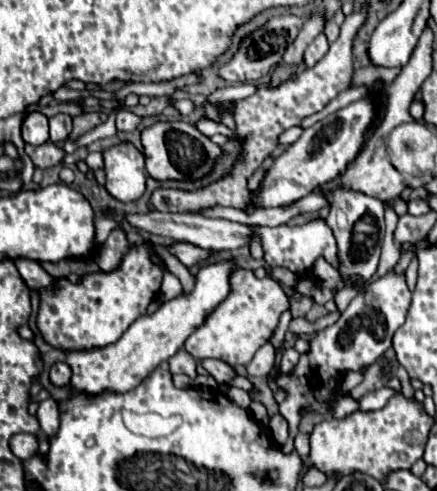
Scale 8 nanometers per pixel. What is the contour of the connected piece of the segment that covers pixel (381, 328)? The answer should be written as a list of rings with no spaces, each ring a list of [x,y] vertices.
[[[390,269],[386,275],[378,277],[362,291],[358,291],[348,309],[340,313],[340,319],[332,327],[312,337],[310,353],[300,355],[300,361],[290,375],[278,377],[278,385],[288,391],[288,397],[280,403],[280,413],[289,425],[289,438],[281,448],[284,453],[294,450],[294,437],[299,432],[298,425],[302,417],[300,409],[330,411],[328,403],[332,401],[336,391],[336,375],[372,365],[372,361],[376,361],[376,357],[380,357],[380,353],[384,353],[384,349],[392,345],[392,335],[404,323],[410,299],[412,293],[406,285],[404,273]]]

